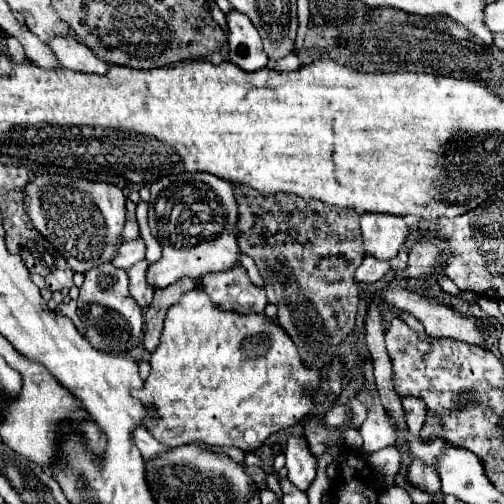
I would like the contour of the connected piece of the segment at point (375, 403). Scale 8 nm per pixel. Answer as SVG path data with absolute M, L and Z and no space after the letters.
M364 383L360 389L364 391L362 401L368 407L368 417L362 423L362 427L360 427L360 433L364 437L364 445L362 445L364 453L374 453L374 451L378 451L382 447L396 445L396 427L394 427L394 421L388 419L386 409L382 407L380 399L372 397L368 383Z

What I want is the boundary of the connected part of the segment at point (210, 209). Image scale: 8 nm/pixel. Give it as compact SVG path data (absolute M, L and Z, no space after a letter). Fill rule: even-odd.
M180 173L162 177L150 185L150 231L162 245L160 261L148 267L148 281L154 287L166 287L182 277L200 281L206 273L226 271L240 265L238 249L238 203L232 183L210 173Z

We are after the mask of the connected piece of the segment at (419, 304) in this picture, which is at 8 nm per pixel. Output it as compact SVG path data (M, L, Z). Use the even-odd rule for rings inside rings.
M400 285L384 289L382 295L384 295L384 301L386 301L388 305L392 305L392 307L396 307L396 309L400 309L400 311L404 311L404 313L410 313L410 315L414 315L416 319L420 319L422 325L424 325L424 329L426 329L426 333L432 335L432 337L450 337L450 339L466 341L466 343L470 343L470 345L480 345L480 347L484 347L484 343L488 341L486 335L482 333L482 327L480 327L478 319L474 319L474 315L470 315L470 313L458 313L458 311L454 311L452 307L440 305L440 303L436 303L434 299L422 297L422 295L414 293L414 291L408 291L408 289L400 287Z

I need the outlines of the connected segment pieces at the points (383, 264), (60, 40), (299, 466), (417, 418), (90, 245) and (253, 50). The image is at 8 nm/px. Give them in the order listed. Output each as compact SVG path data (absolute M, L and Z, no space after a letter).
M366 256L362 265L360 265L360 267L356 269L356 273L354 273L354 281L356 281L356 283L374 283L374 281L382 279L389 270L390 265L388 261Z
M54 37L54 41L48 41L50 49L58 57L58 61L72 69L82 73L106 73L108 63L98 59L86 45L78 43L74 37Z
M290 435L284 443L284 457L288 469L288 481L300 491L306 491L316 477L316 459L310 457L304 435Z
M402 397L402 407L406 411L406 423L408 423L410 433L414 433L418 437L424 421L426 421L424 401L418 399L418 397Z
M36 175L24 187L24 205L34 227L64 255L74 271L86 273L92 267L112 263L118 255L126 223L126 207L124 193L116 185L60 175Z
M230 11L226 13L226 23L230 61L246 71L258 71L266 67L268 57L262 49L262 39L252 21L238 11Z

